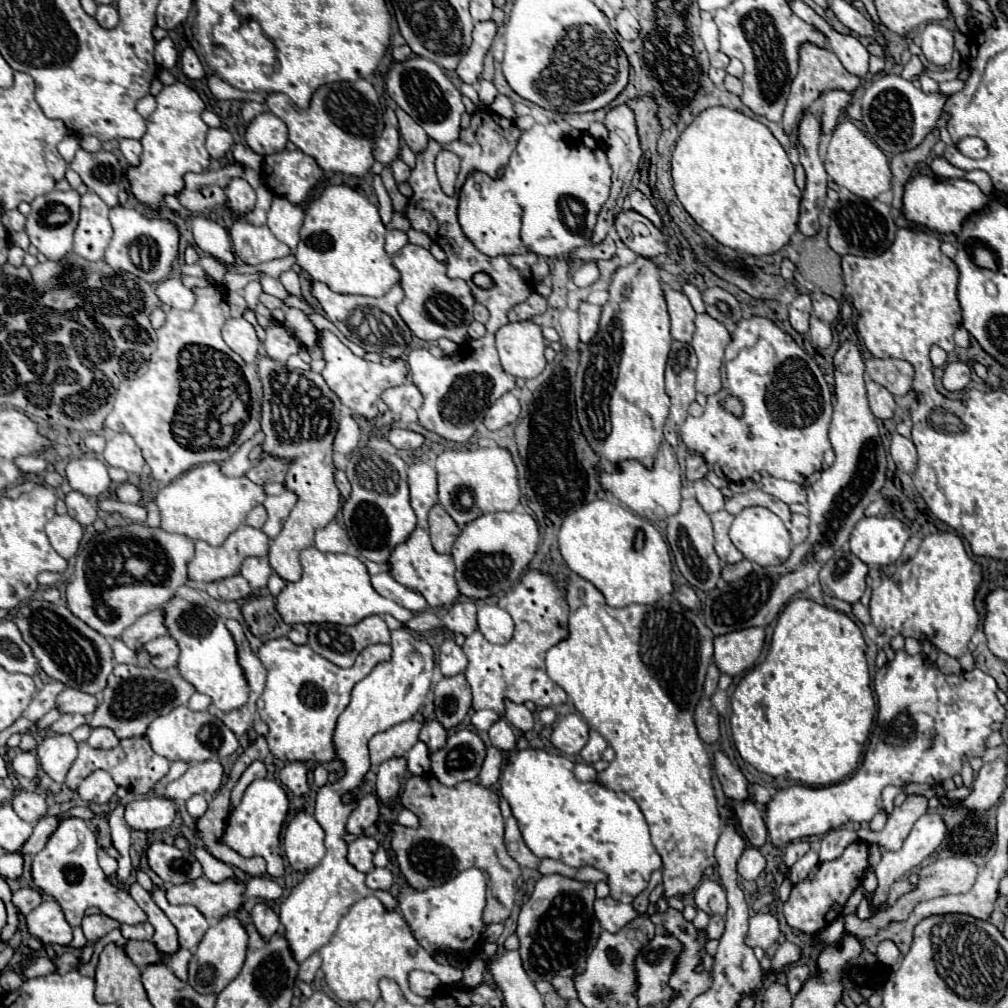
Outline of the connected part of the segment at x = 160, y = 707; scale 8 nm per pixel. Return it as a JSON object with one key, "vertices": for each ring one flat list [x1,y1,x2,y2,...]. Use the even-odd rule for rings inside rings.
{"vertices":[[115,665,109,675,107,687,103,691,103,703,91,715,91,727,109,727,119,739,145,735,149,723,161,715,167,715,179,705,187,705,195,689,175,671,161,671,157,667,145,665]]}

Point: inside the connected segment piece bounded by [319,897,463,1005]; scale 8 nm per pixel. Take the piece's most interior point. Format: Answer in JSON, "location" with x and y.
{"location":[371,942]}

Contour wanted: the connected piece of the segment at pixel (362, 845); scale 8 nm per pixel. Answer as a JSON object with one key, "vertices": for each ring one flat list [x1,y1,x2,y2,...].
{"vertices":[[357,837,353,843,349,843,347,861,361,873,367,873,373,869,373,853,377,851,377,841,373,837]]}

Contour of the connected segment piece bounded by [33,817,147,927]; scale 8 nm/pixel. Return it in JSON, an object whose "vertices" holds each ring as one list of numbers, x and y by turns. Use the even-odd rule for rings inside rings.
{"vertices":[[79,817,61,819,55,833,47,839,43,851,39,851,33,857,33,881,43,893,55,897,55,901,63,907,65,919,71,927,81,925,81,919,89,907,99,907,101,913,105,913,107,917,119,923,133,925,133,923,141,923,147,919,147,915,131,899,129,893,125,893,123,889,119,889,117,885,105,879,97,863,95,835,87,827,87,823]]}

